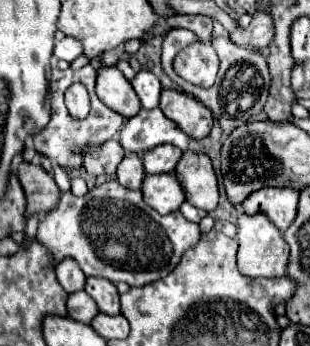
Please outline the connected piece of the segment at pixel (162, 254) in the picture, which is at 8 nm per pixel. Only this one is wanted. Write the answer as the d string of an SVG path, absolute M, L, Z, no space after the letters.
M115 179L89 189L83 197L75 197L71 191L61 193L59 205L43 215L37 229L37 241L51 251L57 263L71 257L87 277L125 281L131 287L143 287L169 275L183 251L199 241L199 235L199 225L187 221L181 211L159 215L145 205L141 191L127 189Z

